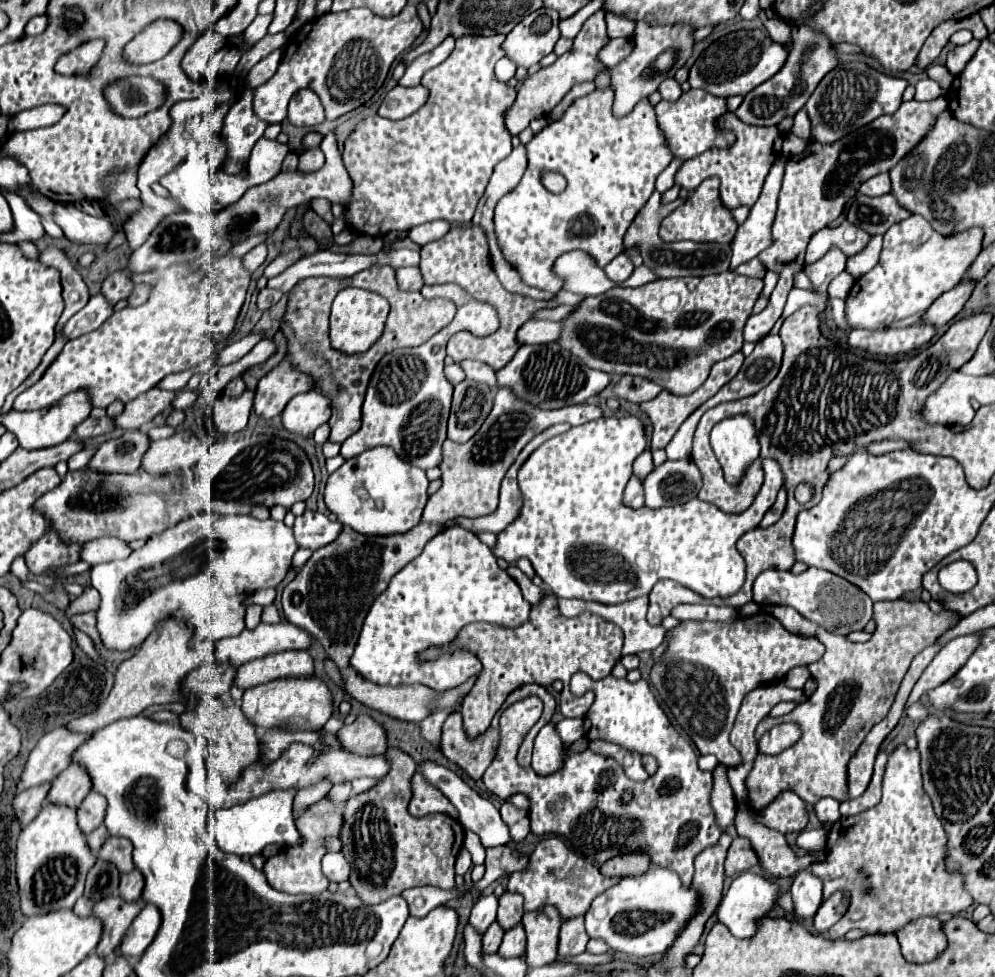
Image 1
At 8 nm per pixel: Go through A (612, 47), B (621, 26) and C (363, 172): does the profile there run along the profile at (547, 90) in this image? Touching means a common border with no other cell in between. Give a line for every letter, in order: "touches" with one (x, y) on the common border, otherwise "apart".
A: touches (597, 55)
B: touches (605, 25)
C: touches (503, 115)

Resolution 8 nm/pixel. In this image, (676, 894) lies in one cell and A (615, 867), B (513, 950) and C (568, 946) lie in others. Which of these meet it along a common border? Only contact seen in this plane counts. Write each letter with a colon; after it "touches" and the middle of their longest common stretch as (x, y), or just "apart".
A: touches (637, 875)
B: apart
C: touches (585, 928)

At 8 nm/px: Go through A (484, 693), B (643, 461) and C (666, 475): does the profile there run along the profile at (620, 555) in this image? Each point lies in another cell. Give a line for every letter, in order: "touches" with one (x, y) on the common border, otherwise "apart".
A: touches (551, 591)
B: touches (636, 457)
C: touches (669, 506)

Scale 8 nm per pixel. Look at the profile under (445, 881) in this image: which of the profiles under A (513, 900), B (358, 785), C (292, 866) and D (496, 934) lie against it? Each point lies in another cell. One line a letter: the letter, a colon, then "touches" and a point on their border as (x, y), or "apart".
A: apart
B: touches (366, 790)
C: touches (343, 821)
D: apart

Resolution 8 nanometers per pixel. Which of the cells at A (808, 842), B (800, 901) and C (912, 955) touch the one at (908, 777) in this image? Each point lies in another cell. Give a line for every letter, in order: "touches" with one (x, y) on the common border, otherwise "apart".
A: touches (827, 841)
B: touches (819, 879)
C: touches (915, 919)

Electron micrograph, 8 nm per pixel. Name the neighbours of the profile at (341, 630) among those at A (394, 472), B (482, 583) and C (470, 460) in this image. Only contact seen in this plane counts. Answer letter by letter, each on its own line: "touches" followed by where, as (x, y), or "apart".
A: touches (380, 536)
B: touches (385, 589)
C: touches (432, 522)

